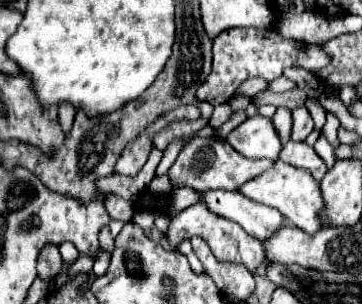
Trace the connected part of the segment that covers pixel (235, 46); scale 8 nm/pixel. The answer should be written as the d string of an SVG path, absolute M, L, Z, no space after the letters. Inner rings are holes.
M275 26L267 28L235 28L219 34L213 40L213 70L207 76L205 86L199 88L197 96L203 102L219 106L227 102L239 88L239 84L247 78L259 76L265 80L275 80L283 74L287 66L305 68L309 72L317 72L319 68L329 64L329 56L321 50L321 46L297 42L291 38L283 38ZM299 48L299 50L297 50Z

